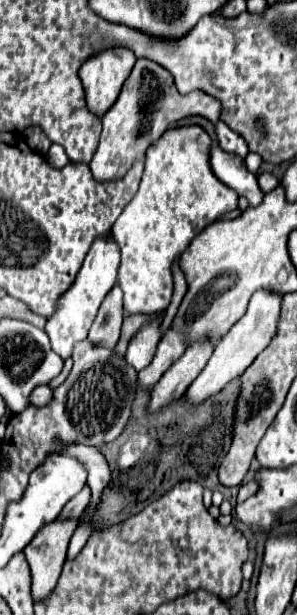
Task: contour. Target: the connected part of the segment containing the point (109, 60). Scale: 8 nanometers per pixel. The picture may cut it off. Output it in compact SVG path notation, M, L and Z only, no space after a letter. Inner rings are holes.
M109 49L83 63L79 77L85 87L87 107L93 115L101 117L111 109L135 61L137 57L129 49Z

